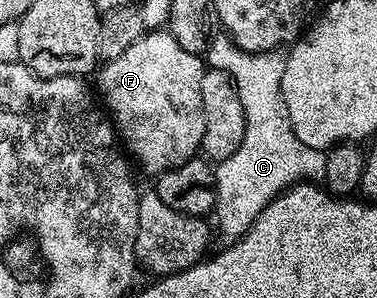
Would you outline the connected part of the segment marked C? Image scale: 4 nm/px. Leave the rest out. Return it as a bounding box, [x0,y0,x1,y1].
[205,35,326,243]

